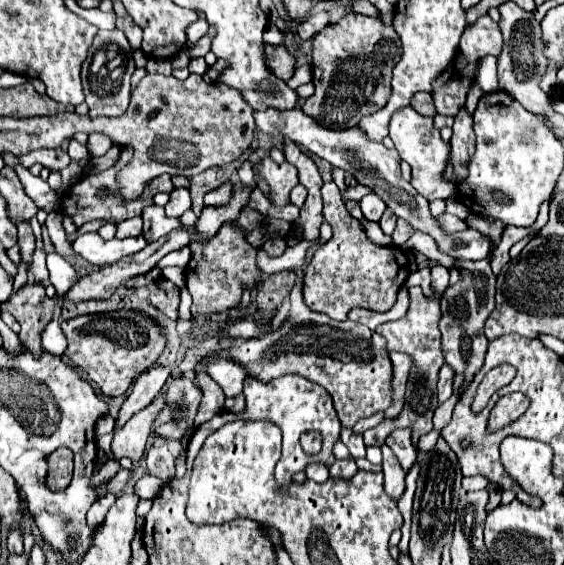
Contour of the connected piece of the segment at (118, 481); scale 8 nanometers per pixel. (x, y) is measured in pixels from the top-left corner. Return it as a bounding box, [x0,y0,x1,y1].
[99,469,131,499]

